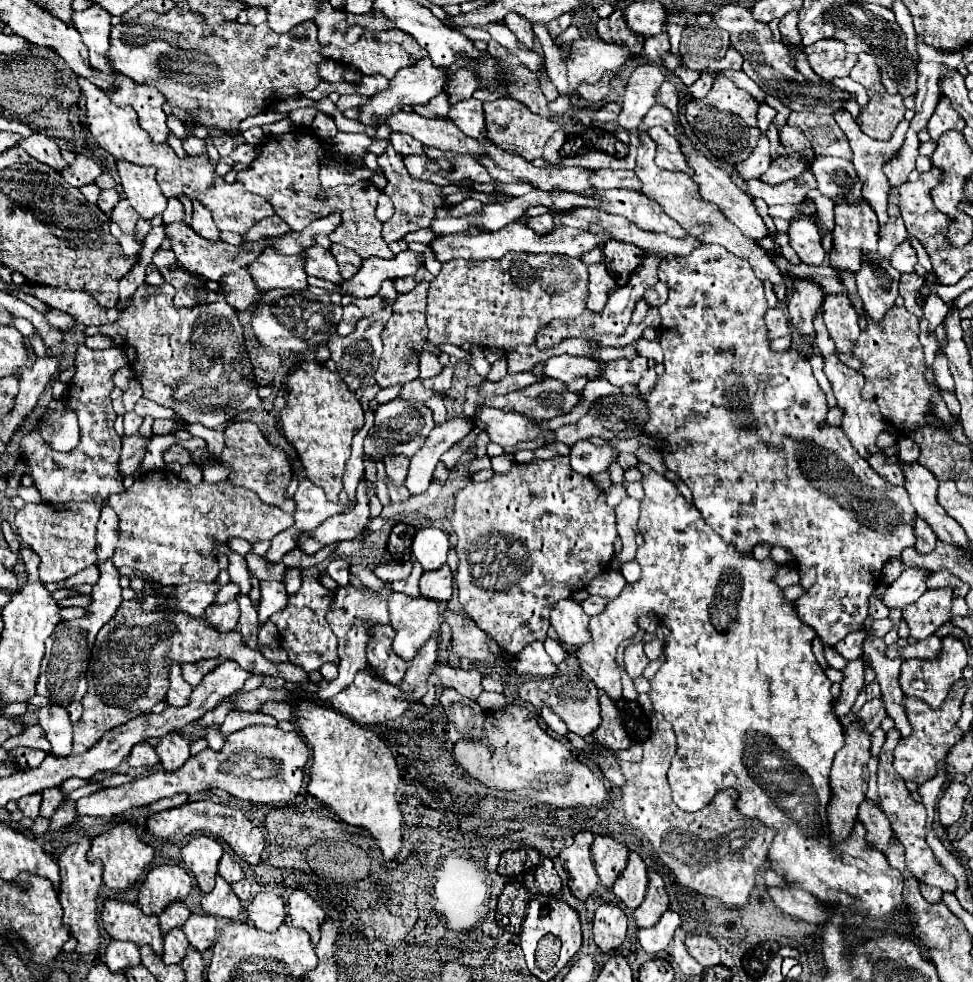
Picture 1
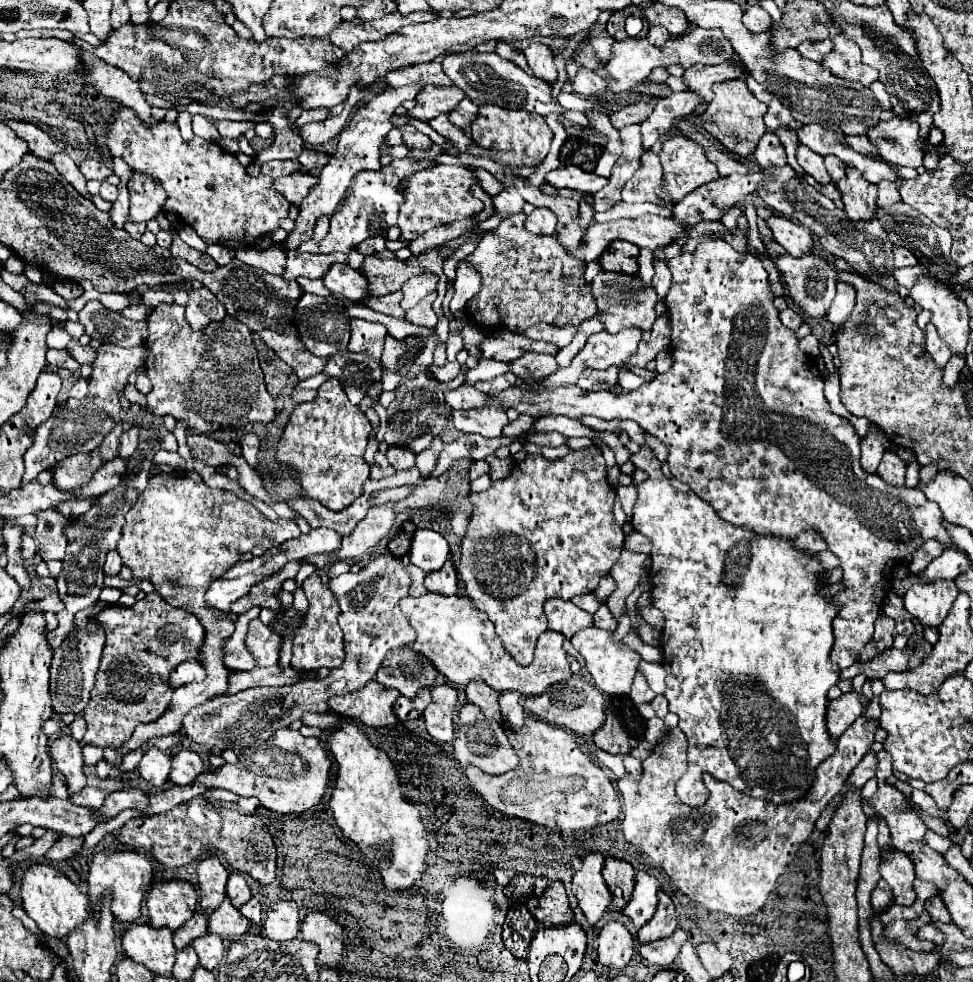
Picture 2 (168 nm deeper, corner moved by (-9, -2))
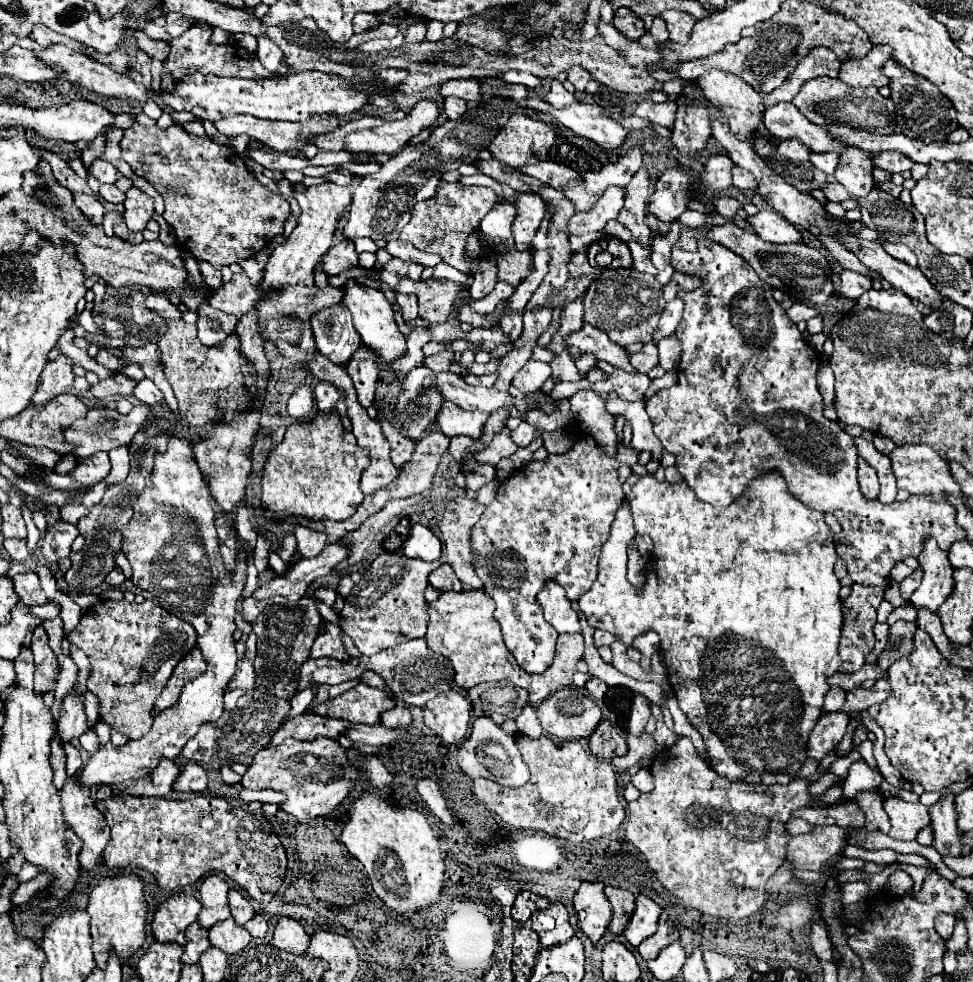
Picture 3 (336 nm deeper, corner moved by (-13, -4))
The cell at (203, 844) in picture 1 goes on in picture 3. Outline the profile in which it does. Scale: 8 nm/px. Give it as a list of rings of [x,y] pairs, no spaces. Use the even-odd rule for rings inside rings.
[[[212,874],[208,878],[204,878],[202,886],[200,886],[200,902],[202,902],[202,910],[198,914],[198,924],[204,930],[210,930],[214,924],[230,918],[230,908],[228,908],[228,884]]]

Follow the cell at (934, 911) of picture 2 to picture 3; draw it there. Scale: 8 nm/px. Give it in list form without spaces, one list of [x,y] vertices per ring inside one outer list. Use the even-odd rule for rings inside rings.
[[[948,914],[938,916],[938,918],[936,918],[936,932],[938,932],[944,940],[950,940],[952,930],[954,930],[954,924],[956,924],[956,918],[954,918],[954,916],[948,916]]]

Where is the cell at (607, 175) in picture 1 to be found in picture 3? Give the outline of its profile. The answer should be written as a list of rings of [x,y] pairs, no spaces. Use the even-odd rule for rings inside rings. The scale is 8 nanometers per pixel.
[[[538,162],[538,164],[528,164],[528,166],[520,166],[516,168],[520,170],[522,174],[528,174],[528,176],[534,176],[536,180],[540,180],[544,186],[550,186],[550,188],[560,188],[562,184],[570,182],[570,180],[576,180],[578,178],[578,172],[574,172],[572,168],[564,166],[564,164],[558,164],[558,162]]]

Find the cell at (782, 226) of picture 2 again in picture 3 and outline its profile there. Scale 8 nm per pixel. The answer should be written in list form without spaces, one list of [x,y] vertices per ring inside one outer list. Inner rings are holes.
[[[760,210],[754,216],[746,216],[746,222],[766,242],[788,244],[788,242],[802,240],[798,228],[792,226],[792,224],[788,224],[778,212],[772,212],[772,210]]]

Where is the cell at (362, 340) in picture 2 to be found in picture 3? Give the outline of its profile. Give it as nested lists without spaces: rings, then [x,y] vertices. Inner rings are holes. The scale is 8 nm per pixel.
[[[360,346],[360,352],[356,352],[356,356],[352,356],[352,360],[346,364],[346,372],[354,382],[362,408],[372,406],[374,402],[374,390],[378,384],[378,366],[374,364],[374,358],[378,358],[376,352]]]

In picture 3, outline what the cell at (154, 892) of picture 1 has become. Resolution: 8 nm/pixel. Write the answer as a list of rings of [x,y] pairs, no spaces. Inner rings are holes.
[[[176,894],[164,900],[152,920],[152,934],[156,942],[166,944],[166,942],[176,942],[180,946],[186,944],[184,940],[184,930],[196,922],[198,912],[200,912],[200,902],[194,896],[186,894]]]

